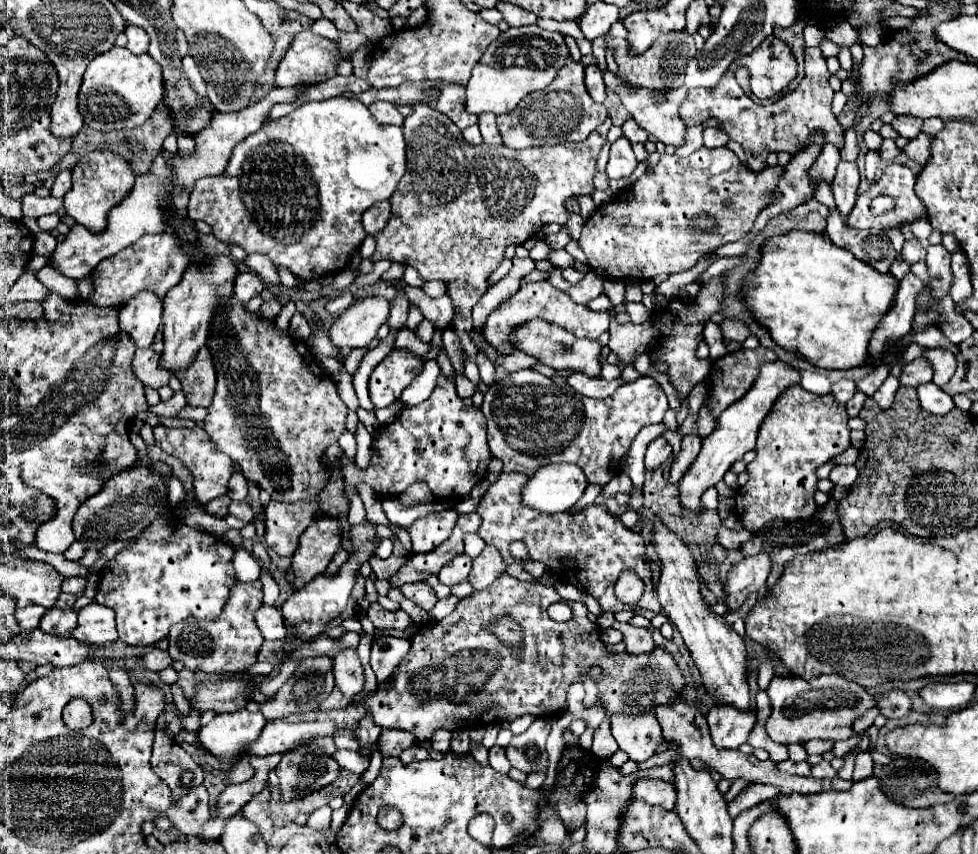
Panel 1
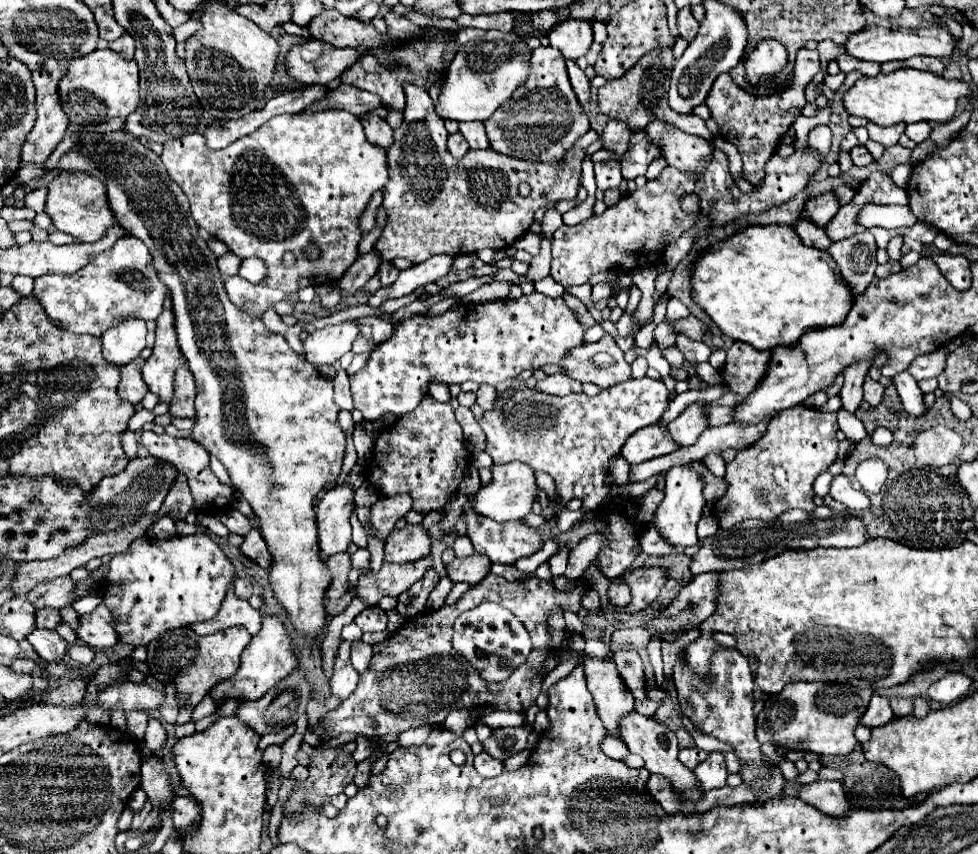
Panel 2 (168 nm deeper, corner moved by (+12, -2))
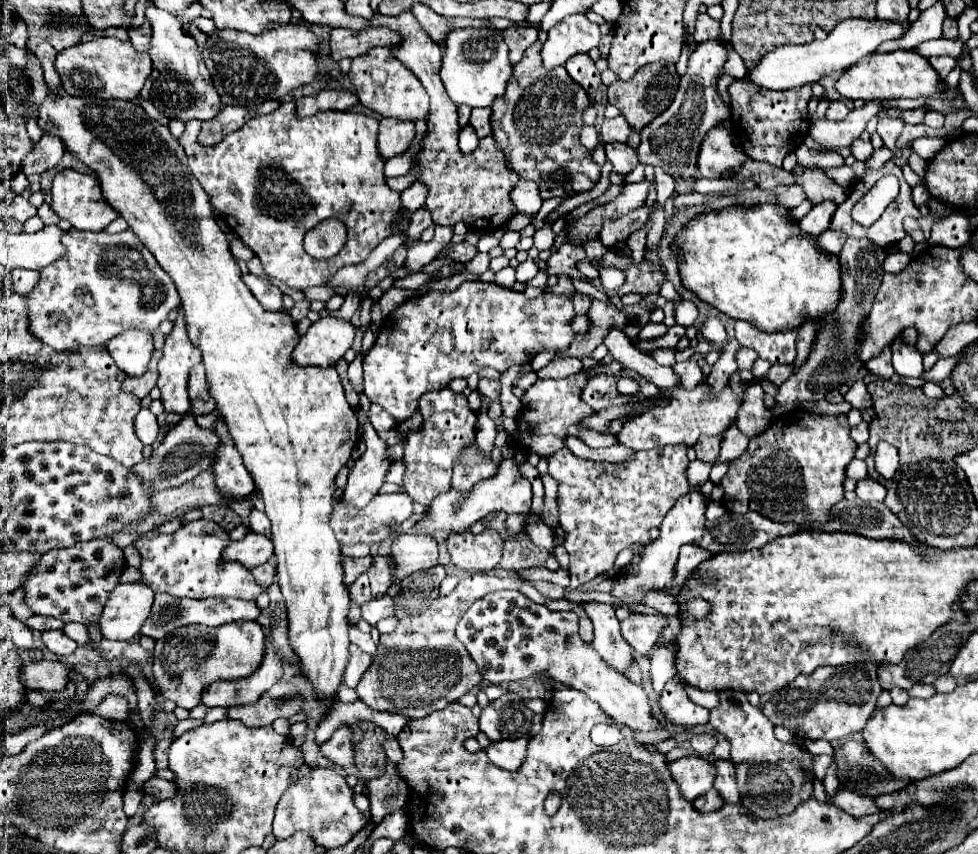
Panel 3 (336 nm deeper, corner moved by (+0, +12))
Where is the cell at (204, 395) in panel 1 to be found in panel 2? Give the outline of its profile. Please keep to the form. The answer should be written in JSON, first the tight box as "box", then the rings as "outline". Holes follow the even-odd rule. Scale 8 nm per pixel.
{"box":[170,366,194,418],"outline":[[[188,366],[176,370],[176,384],[174,384],[174,398],[170,404],[170,414],[174,418],[194,418],[194,376],[188,372]]]}

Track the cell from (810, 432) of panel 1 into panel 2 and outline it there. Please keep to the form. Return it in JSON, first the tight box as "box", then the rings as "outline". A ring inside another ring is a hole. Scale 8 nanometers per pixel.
{"box":[712,404,838,530],"outline":[[[802,404],[772,418],[766,436],[738,452],[726,468],[724,480],[728,490],[712,510],[720,528],[728,530],[746,518],[774,520],[792,508],[812,512],[816,508],[812,484],[818,474],[826,472],[828,466],[834,464],[838,454],[836,432],[836,414],[826,414]]]}

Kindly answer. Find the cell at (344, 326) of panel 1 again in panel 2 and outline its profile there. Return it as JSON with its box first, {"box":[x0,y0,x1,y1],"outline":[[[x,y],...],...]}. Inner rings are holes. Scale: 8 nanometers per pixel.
{"box":[302,322,358,366],"outline":[[[342,322],[336,326],[326,326],[322,330],[314,330],[304,340],[304,354],[302,358],[312,366],[334,364],[344,356],[350,348],[354,338],[358,336],[358,326],[354,322]]]}

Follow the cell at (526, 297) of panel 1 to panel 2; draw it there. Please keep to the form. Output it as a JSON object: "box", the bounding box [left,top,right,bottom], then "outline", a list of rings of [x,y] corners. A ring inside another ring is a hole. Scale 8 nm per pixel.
{"box":[350,292,584,422],"outline":[[[538,292],[522,296],[518,300],[506,298],[506,300],[474,304],[468,308],[464,304],[458,304],[434,318],[428,314],[418,314],[396,324],[394,334],[370,352],[368,364],[360,372],[350,376],[354,406],[356,410],[362,412],[364,420],[370,422],[378,422],[386,414],[404,416],[420,404],[420,400],[428,394],[428,386],[432,382],[442,382],[452,386],[452,384],[462,384],[466,380],[474,380],[478,384],[498,386],[500,382],[516,378],[524,370],[540,370],[546,364],[560,364],[560,360],[572,348],[582,344],[582,336],[584,330],[578,324],[574,312],[566,306],[564,298],[548,298]]]}

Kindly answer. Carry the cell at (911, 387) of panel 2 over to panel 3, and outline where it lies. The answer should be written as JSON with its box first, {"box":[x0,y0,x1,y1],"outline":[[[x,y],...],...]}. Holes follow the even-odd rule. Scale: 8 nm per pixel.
{"box":[892,338,924,378],"outline":[[[900,338],[892,342],[892,354],[894,354],[894,370],[900,376],[906,378],[922,378],[924,368],[922,368],[922,356],[914,346],[902,344]]]}

